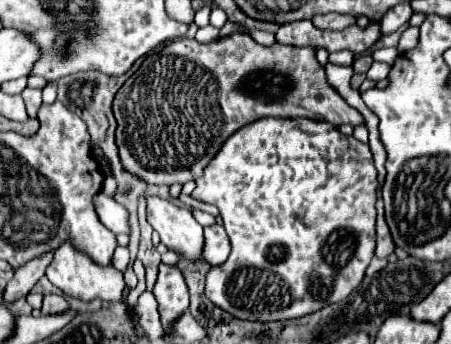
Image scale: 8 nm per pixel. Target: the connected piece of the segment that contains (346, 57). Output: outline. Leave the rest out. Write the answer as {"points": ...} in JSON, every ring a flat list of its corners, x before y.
{"points":[[342,50,329,55,329,62,338,65,352,65,354,61,354,54,348,50]]}

